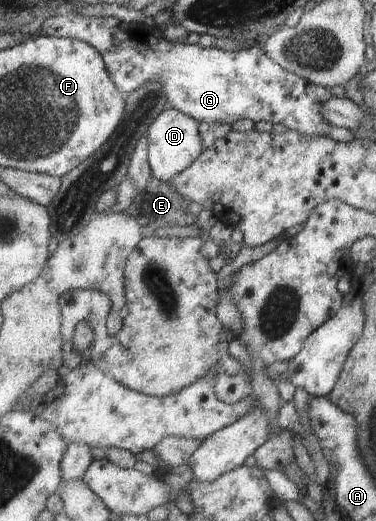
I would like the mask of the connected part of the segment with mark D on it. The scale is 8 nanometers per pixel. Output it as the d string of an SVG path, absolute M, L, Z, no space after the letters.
M173 107L156 118L150 126L148 139L149 164L153 177L163 182L172 181L178 174L193 166L206 150L205 140L201 134L201 122Z

